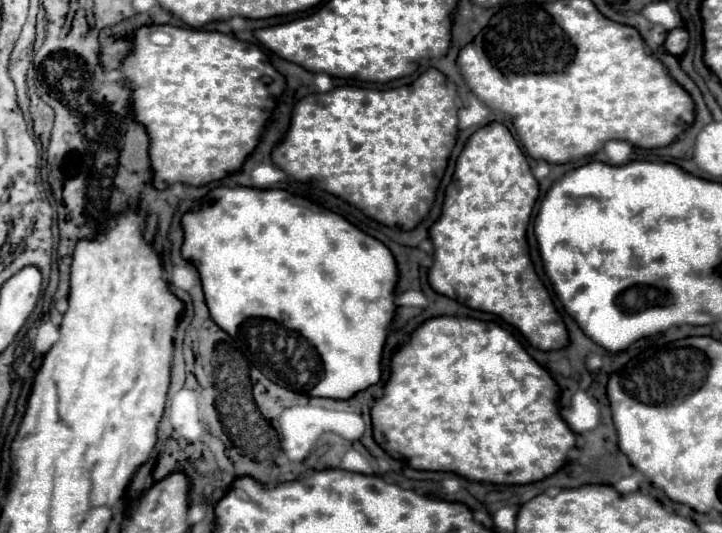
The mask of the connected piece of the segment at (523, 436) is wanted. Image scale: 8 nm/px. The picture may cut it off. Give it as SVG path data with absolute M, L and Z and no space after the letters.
M433 317L421 323L409 337L407 345L401 345L391 353L389 363L389 381L383 387L383 397L375 399L371 407L371 427L373 439L381 445L393 459L407 463L413 469L421 471L451 471L471 481L489 481L489 483L507 483L507 485L525 485L533 481L541 481L553 475L565 461L567 451L575 447L575 433L565 425L557 409L557 383L551 375L517 343L517 339L499 327L497 323L485 323L467 317Z

